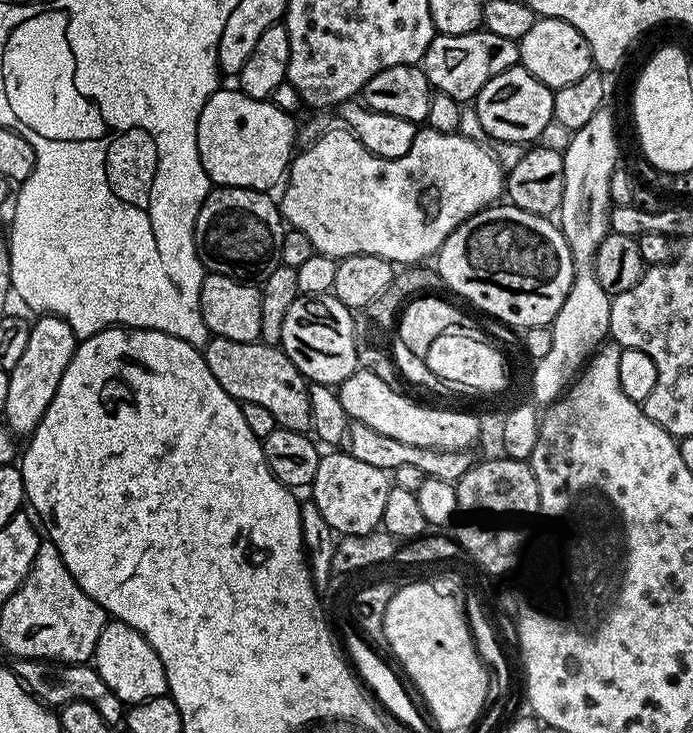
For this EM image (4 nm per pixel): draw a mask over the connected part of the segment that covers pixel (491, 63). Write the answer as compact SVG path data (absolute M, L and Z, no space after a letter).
M477 30L470 34L457 36L433 36L426 50L422 67L429 84L436 92L450 94L450 98L461 102L475 101L476 95L502 70L517 67L520 62L519 43L499 34L490 34L487 30Z

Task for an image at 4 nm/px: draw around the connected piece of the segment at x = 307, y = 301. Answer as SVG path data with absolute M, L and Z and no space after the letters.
M301 294L294 302L290 302L290 310L286 310L286 318L282 322L282 338L279 347L284 349L284 353L294 362L294 366L305 380L312 384L327 384L329 386L339 386L346 378L350 378L352 372L357 371L356 363L356 324L352 321L353 309L347 308L338 298L331 294L321 294L319 296L309 296Z

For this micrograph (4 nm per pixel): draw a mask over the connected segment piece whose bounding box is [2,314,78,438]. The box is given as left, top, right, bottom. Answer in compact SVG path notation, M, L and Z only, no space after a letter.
M44 314L31 321L26 354L22 354L22 358L18 358L18 366L8 372L6 410L2 413L2 420L11 433L20 438L31 437L58 390L58 382L62 382L62 374L66 374L66 366L76 352L77 343L78 337L62 318Z

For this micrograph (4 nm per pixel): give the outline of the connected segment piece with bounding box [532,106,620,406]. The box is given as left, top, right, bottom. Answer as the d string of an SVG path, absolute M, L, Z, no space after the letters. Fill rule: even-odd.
M605 106L586 122L577 132L571 133L568 148L564 153L564 185L562 202L558 213L560 229L564 231L570 254L574 258L574 282L562 310L551 322L552 341L550 354L535 361L532 372L532 396L541 406L559 400L564 389L580 375L585 364L596 349L609 339L610 306L612 297L598 283L592 269L598 246L607 238L612 223L611 211L614 207L610 194L610 178L615 174L620 148L616 145L616 124L612 121L611 107Z

